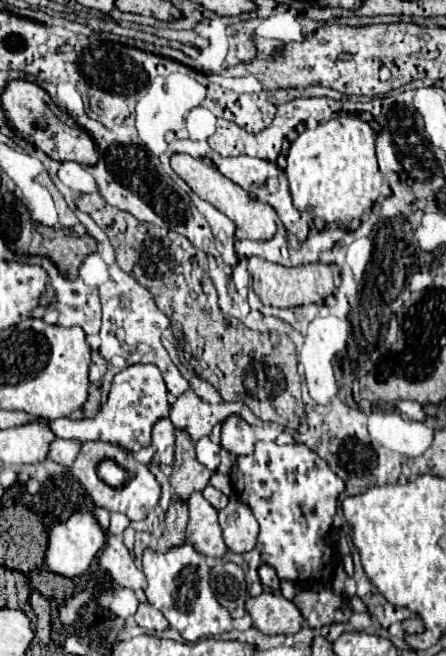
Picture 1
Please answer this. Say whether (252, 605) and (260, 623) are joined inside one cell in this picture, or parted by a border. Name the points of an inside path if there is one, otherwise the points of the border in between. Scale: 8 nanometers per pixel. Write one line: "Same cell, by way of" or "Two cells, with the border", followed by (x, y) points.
Same cell, by way of (261, 614)

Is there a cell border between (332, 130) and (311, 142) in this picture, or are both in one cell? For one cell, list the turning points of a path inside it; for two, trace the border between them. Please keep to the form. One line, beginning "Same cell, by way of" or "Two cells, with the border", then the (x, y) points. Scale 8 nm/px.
Same cell, by way of (329, 128)

